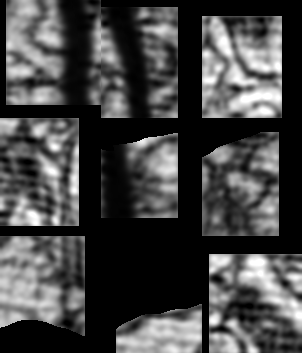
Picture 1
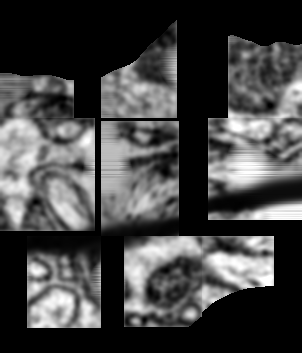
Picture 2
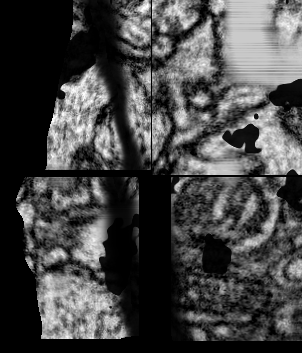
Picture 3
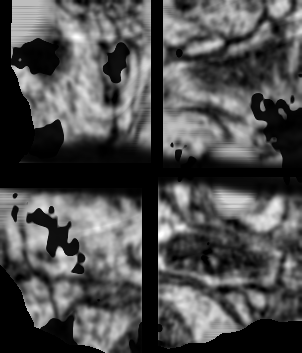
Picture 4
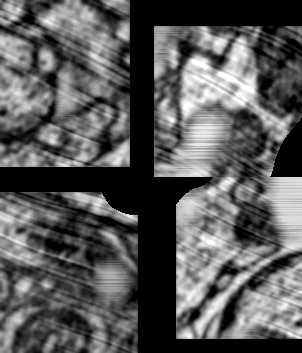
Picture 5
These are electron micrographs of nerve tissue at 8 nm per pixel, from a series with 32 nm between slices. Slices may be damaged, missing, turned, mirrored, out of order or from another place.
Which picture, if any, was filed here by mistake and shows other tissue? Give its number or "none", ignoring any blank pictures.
none

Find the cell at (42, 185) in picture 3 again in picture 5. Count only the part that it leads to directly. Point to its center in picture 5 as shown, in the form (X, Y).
(246, 192)

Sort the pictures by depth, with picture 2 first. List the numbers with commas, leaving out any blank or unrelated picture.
2, 3, 5, 4, 1

